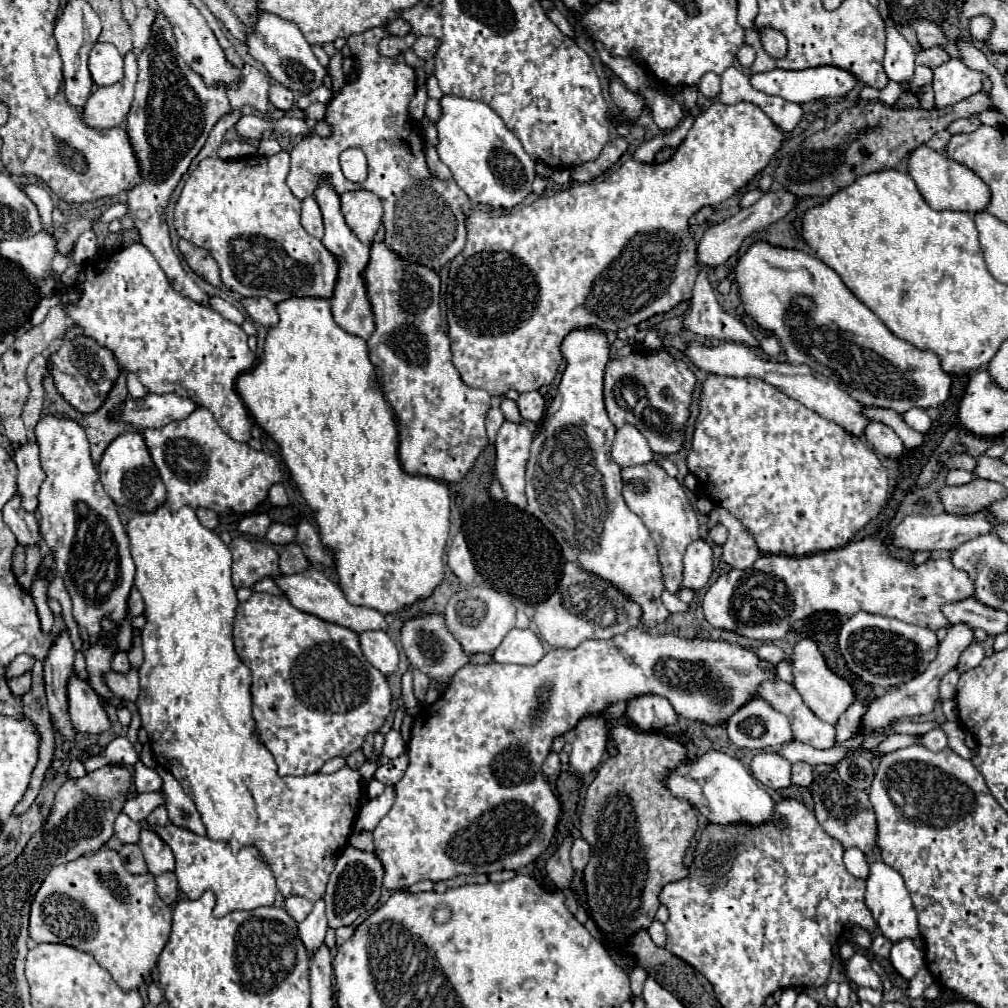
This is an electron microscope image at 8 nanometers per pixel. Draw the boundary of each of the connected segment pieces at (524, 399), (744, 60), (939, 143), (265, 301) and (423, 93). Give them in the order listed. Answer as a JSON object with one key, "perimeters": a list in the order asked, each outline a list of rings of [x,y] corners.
{"perimeters":[[[[523,392],[517,400],[517,406],[519,406],[523,420],[539,422],[543,418],[545,402],[543,402],[543,396],[539,392]]],[[[743,44],[743,46],[739,48],[739,52],[737,52],[737,58],[739,58],[739,64],[741,64],[743,68],[749,68],[749,66],[753,64],[753,60],[755,60],[755,50],[753,50],[751,46]]],[[[941,130],[939,134],[935,134],[935,136],[927,142],[927,146],[933,148],[933,150],[937,150],[937,152],[943,152],[945,146],[947,146],[947,142],[949,142],[949,138],[951,138],[951,134],[949,134],[947,130]]],[[[243,298],[241,300],[243,308],[247,310],[247,314],[261,326],[273,326],[279,322],[275,304],[269,298]]],[[[423,84],[423,86],[417,90],[413,102],[409,104],[409,110],[411,110],[411,114],[413,114],[415,118],[423,118],[423,112],[425,112],[425,100],[427,100],[427,88],[425,88],[425,84]]]]}

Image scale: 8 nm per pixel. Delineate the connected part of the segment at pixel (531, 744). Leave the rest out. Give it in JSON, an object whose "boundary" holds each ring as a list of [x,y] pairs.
{"boundary":[[[633,628],[625,634],[619,634],[611,640],[587,640],[583,644],[579,644],[575,650],[551,650],[547,652],[537,664],[533,666],[519,666],[519,664],[469,664],[465,668],[461,668],[453,680],[449,682],[447,690],[443,692],[443,698],[439,696],[437,702],[423,706],[421,712],[415,716],[413,728],[411,728],[411,762],[409,768],[405,772],[405,776],[395,784],[395,804],[389,810],[389,814],[377,824],[377,828],[373,830],[373,838],[375,838],[375,854],[381,858],[383,868],[385,868],[385,878],[383,878],[383,886],[387,890],[401,890],[401,888],[409,888],[421,880],[449,880],[455,878],[459,874],[491,874],[497,870],[519,870],[527,864],[531,864],[537,856],[541,856],[555,832],[557,820],[559,820],[559,802],[557,796],[553,794],[547,778],[543,776],[543,762],[551,752],[551,744],[557,736],[563,736],[567,730],[571,730],[583,716],[587,714],[601,714],[605,710],[605,706],[609,702],[617,702],[617,700],[631,700],[631,698],[639,698],[643,694],[657,694],[663,696],[671,702],[671,706],[675,708],[675,712],[683,718],[689,720],[697,720],[703,722],[707,726],[721,726],[725,724],[741,706],[745,706],[747,702],[751,702],[751,698],[757,698],[759,692],[759,684],[767,682],[767,680],[775,680],[777,672],[775,670],[763,670],[759,666],[761,658],[745,646],[739,644],[731,644],[725,640],[701,640],[701,638],[679,638],[675,634],[651,634],[643,628]]]}

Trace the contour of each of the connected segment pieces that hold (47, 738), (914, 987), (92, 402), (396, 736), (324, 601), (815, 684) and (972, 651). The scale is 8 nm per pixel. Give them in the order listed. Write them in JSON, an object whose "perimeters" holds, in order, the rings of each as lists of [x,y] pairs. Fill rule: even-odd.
{"perimeters":[[[[37,660],[33,670],[33,684],[31,690],[23,696],[23,712],[31,722],[35,722],[35,730],[39,734],[39,762],[35,770],[31,772],[31,782],[21,798],[21,802],[15,806],[13,814],[21,816],[29,810],[33,800],[37,798],[37,792],[43,784],[45,772],[51,768],[53,760],[53,750],[55,750],[55,734],[53,734],[53,724],[51,724],[51,714],[47,708],[47,698],[45,698],[45,684],[43,684],[43,662]]],[[[923,966],[921,970],[919,970],[919,974],[915,974],[915,978],[909,982],[909,986],[907,986],[907,990],[905,990],[905,996],[909,998],[909,1000],[917,1000],[917,998],[923,998],[923,992],[925,992],[925,988],[927,986],[931,986],[935,980],[933,980],[933,976],[931,976],[931,972]]],[[[73,328],[63,336],[61,348],[49,356],[47,368],[53,376],[57,392],[81,414],[91,414],[101,406],[119,374],[119,366],[111,350],[99,346],[93,338],[87,338],[79,328]]],[[[397,730],[387,732],[387,734],[385,734],[385,746],[383,746],[383,750],[381,750],[381,756],[393,760],[393,758],[401,756],[403,750],[405,750],[405,742],[403,742],[401,734],[399,734]]],[[[307,568],[303,574],[293,574],[293,576],[277,576],[275,578],[277,586],[285,592],[285,596],[289,598],[289,602],[303,610],[303,612],[309,612],[325,622],[333,622],[333,624],[339,624],[339,626],[345,626],[357,634],[361,632],[367,632],[367,630],[383,630],[387,632],[387,622],[385,622],[385,616],[373,608],[365,608],[365,606],[353,606],[347,602],[343,590],[339,588],[339,584],[335,584],[333,580],[329,580],[319,568]]],[[[809,638],[801,640],[795,646],[795,652],[793,652],[791,658],[793,658],[793,676],[795,676],[793,686],[797,688],[797,692],[805,700],[805,704],[815,712],[817,718],[821,718],[823,722],[835,724],[839,720],[839,714],[843,714],[843,710],[847,710],[847,706],[851,706],[851,702],[855,702],[855,692],[853,692],[851,684],[845,678],[837,676],[827,666],[827,662],[821,656],[817,644],[811,642]]],[[[973,642],[969,648],[963,650],[957,668],[959,668],[959,672],[967,672],[967,670],[979,666],[983,658],[985,658],[985,650],[983,650],[983,646],[981,646],[979,642]]]]}

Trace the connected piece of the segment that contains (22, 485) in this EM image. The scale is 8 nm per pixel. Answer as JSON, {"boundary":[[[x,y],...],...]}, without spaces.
{"boundary":[[[27,442],[15,450],[13,458],[19,468],[17,484],[19,484],[21,504],[27,512],[35,512],[37,510],[37,494],[39,494],[41,482],[45,478],[45,472],[39,464],[39,446],[35,442]]]}

